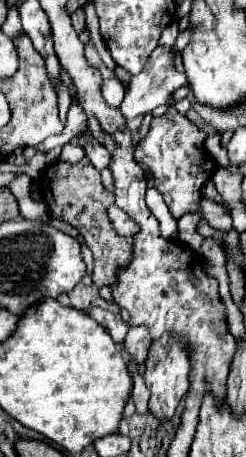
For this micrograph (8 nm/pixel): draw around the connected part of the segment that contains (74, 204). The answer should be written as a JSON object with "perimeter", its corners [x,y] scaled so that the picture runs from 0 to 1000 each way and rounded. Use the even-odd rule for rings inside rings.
{"perimeter":[[[354,346],[313,359],[232,354],[175,376],[167,407],[207,473],[305,495],[337,516],[346,534],[370,543],[386,565],[378,621],[402,630],[459,630],[459,617],[476,617],[476,591],[492,591],[492,582],[524,582],[524,565],[541,565],[541,521],[484,516],[435,477],[435,455],[459,446],[459,420],[435,420],[411,403],[402,372],[378,368]]]}

